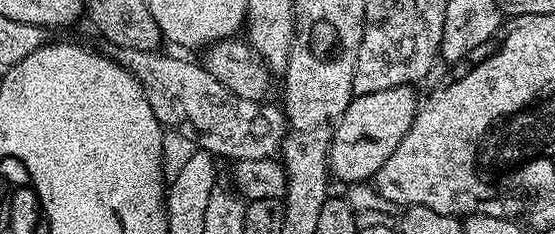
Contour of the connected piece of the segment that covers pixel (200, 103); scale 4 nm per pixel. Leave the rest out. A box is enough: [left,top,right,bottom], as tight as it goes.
[105,45,288,163]

